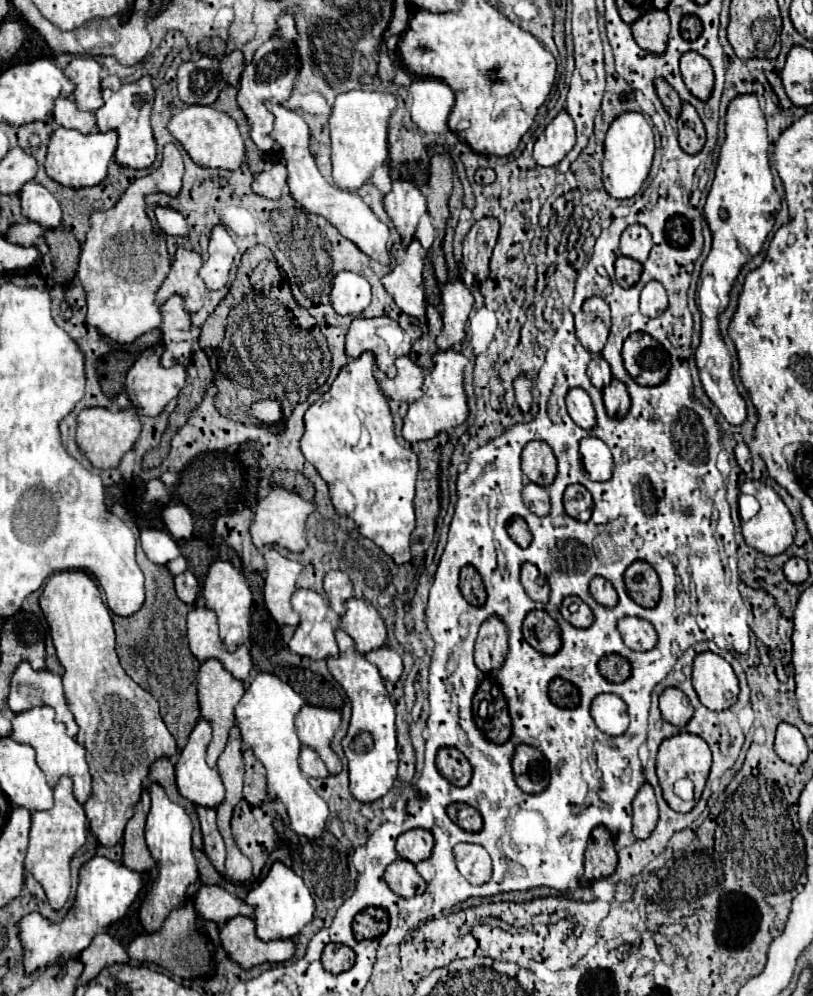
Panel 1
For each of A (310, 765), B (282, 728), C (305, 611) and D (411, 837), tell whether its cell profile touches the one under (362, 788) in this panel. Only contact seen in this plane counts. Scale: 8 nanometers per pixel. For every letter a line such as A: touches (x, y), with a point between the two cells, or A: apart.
A: apart
B: apart
C: touches (337, 647)
D: apart

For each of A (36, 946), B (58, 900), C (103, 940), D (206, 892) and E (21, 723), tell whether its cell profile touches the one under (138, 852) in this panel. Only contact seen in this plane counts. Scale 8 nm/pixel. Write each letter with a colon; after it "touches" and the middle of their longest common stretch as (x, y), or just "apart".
A: touches (131, 869)
B: apart
C: apart
D: apart
E: apart

